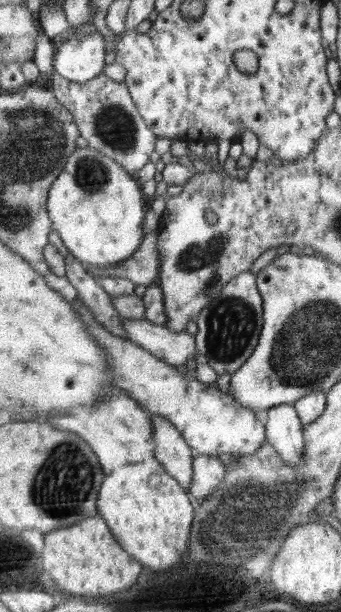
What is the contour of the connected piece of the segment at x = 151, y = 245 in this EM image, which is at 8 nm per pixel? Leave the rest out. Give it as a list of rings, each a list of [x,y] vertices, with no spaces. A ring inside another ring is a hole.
[[[159,227],[158,230],[149,231],[149,234],[145,235],[140,248],[127,260],[113,266],[107,266],[107,268],[89,265],[88,273],[98,282],[101,277],[119,277],[131,280],[135,286],[145,285],[147,287],[156,284],[161,269],[161,250],[157,247],[158,235]]]

